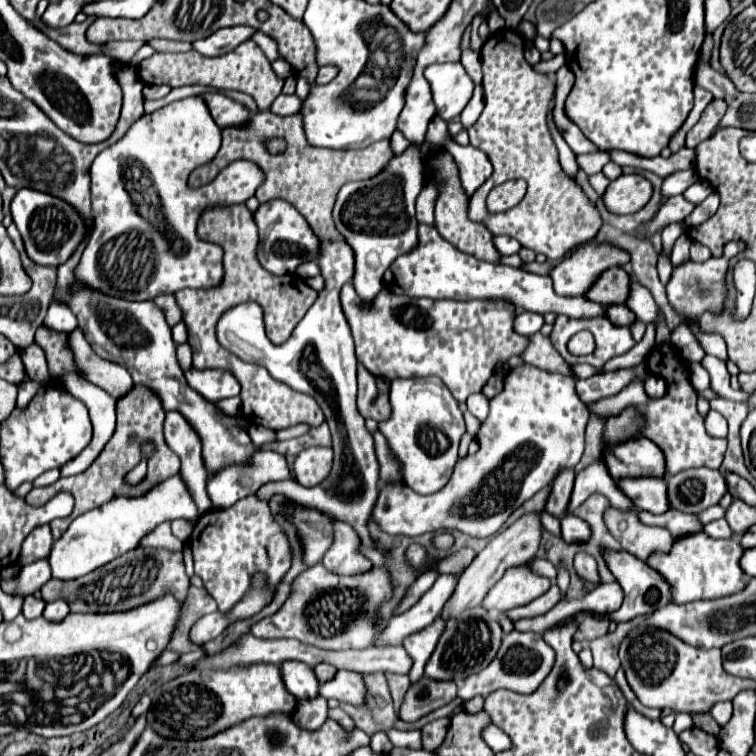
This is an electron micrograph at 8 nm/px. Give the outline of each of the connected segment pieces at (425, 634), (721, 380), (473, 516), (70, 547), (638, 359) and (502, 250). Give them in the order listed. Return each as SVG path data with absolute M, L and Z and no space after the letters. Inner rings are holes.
M439 616L439 618L435 618L433 624L429 624L427 628L423 628L419 632L409 634L403 640L403 648L413 658L413 668L409 672L411 682L415 682L415 678L423 676L423 668L425 668L431 652L435 650L435 644L437 644L439 636L443 634L443 630L445 630L445 620Z
M705 356L701 360L701 366L709 372L709 376L711 376L711 390L715 390L719 396L729 398L729 400L741 400L741 402L747 400L747 394L745 392L733 390L729 386L729 372L727 372L723 360L713 358L713 356Z
M521 364L507 372L503 380L503 390L489 400L489 416L481 422L481 428L477 432L477 444L479 450L473 456L465 456L457 460L453 474L443 490L421 496L413 492L403 482L391 482L385 484L379 492L379 500L373 508L373 520L377 526L391 534L391 536L421 536L425 532L437 532L437 530L459 530L469 536L487 538L499 532L499 528L505 524L509 514L519 508L525 500L529 500L537 490L549 486L551 478L567 466L575 468L583 454L583 442L585 442L585 426L589 422L587 406L579 400L575 392L575 378L559 374L559 372L547 372L531 364ZM479 488L485 488L489 492L497 492L495 504L469 504Z
M181 474L169 476L149 488L143 496L127 498L117 496L111 502L103 504L101 508L89 510L83 516L77 516L71 526L65 530L65 534L53 542L53 550L49 554L53 576L59 580L73 580L79 576L85 576L107 562L115 560L117 556L123 556L125 552L139 546L139 542L155 530L161 522L171 520L197 520L197 506L193 502L193 496L183 482Z
M647 326L647 332L645 332L643 340L637 342L629 352L625 352L617 358L611 358L605 364L605 372L615 372L615 370L621 370L621 368L633 368L633 366L645 362L645 358L651 352L653 346L655 346L655 328Z
M495 236L493 246L497 248L499 254L517 254L521 248L519 242L515 242L513 238L507 238L507 236Z

